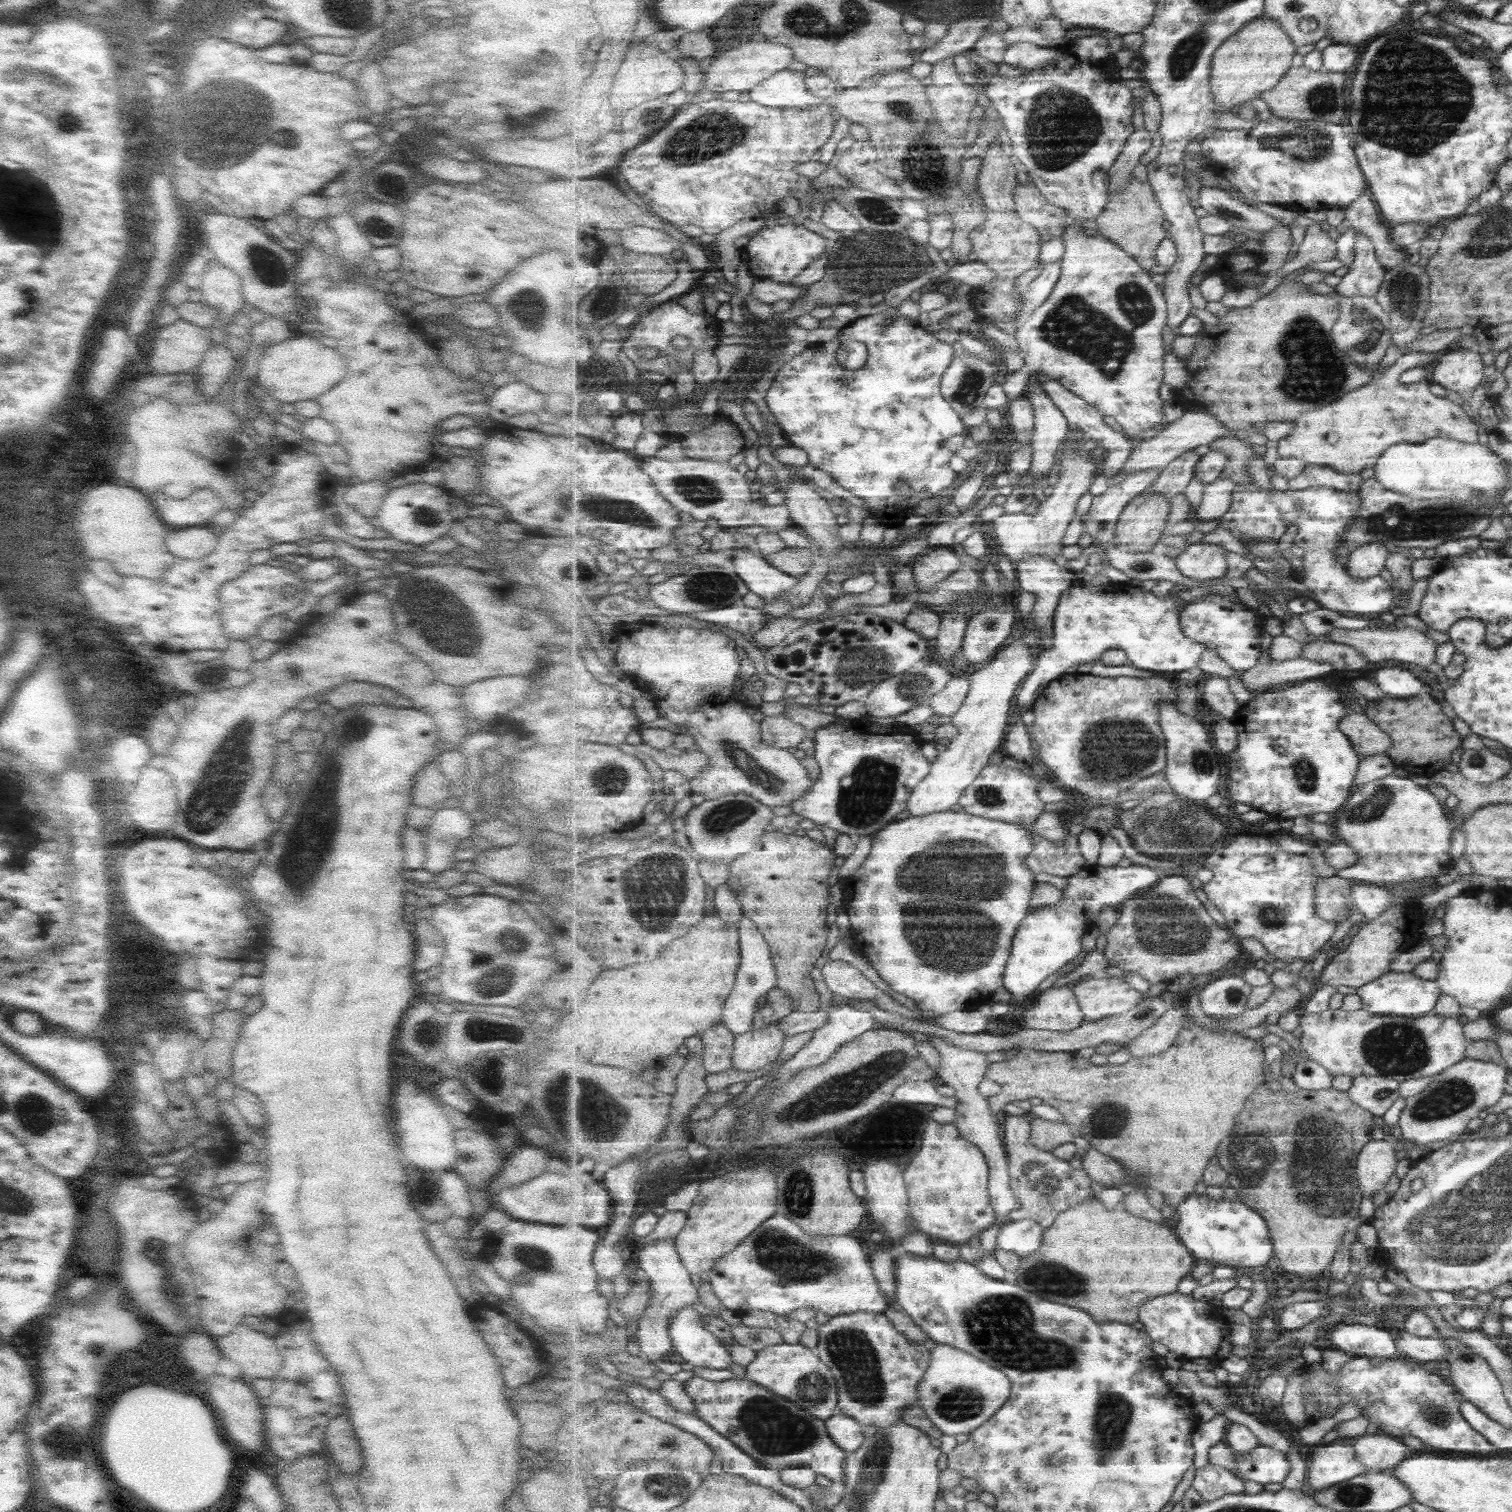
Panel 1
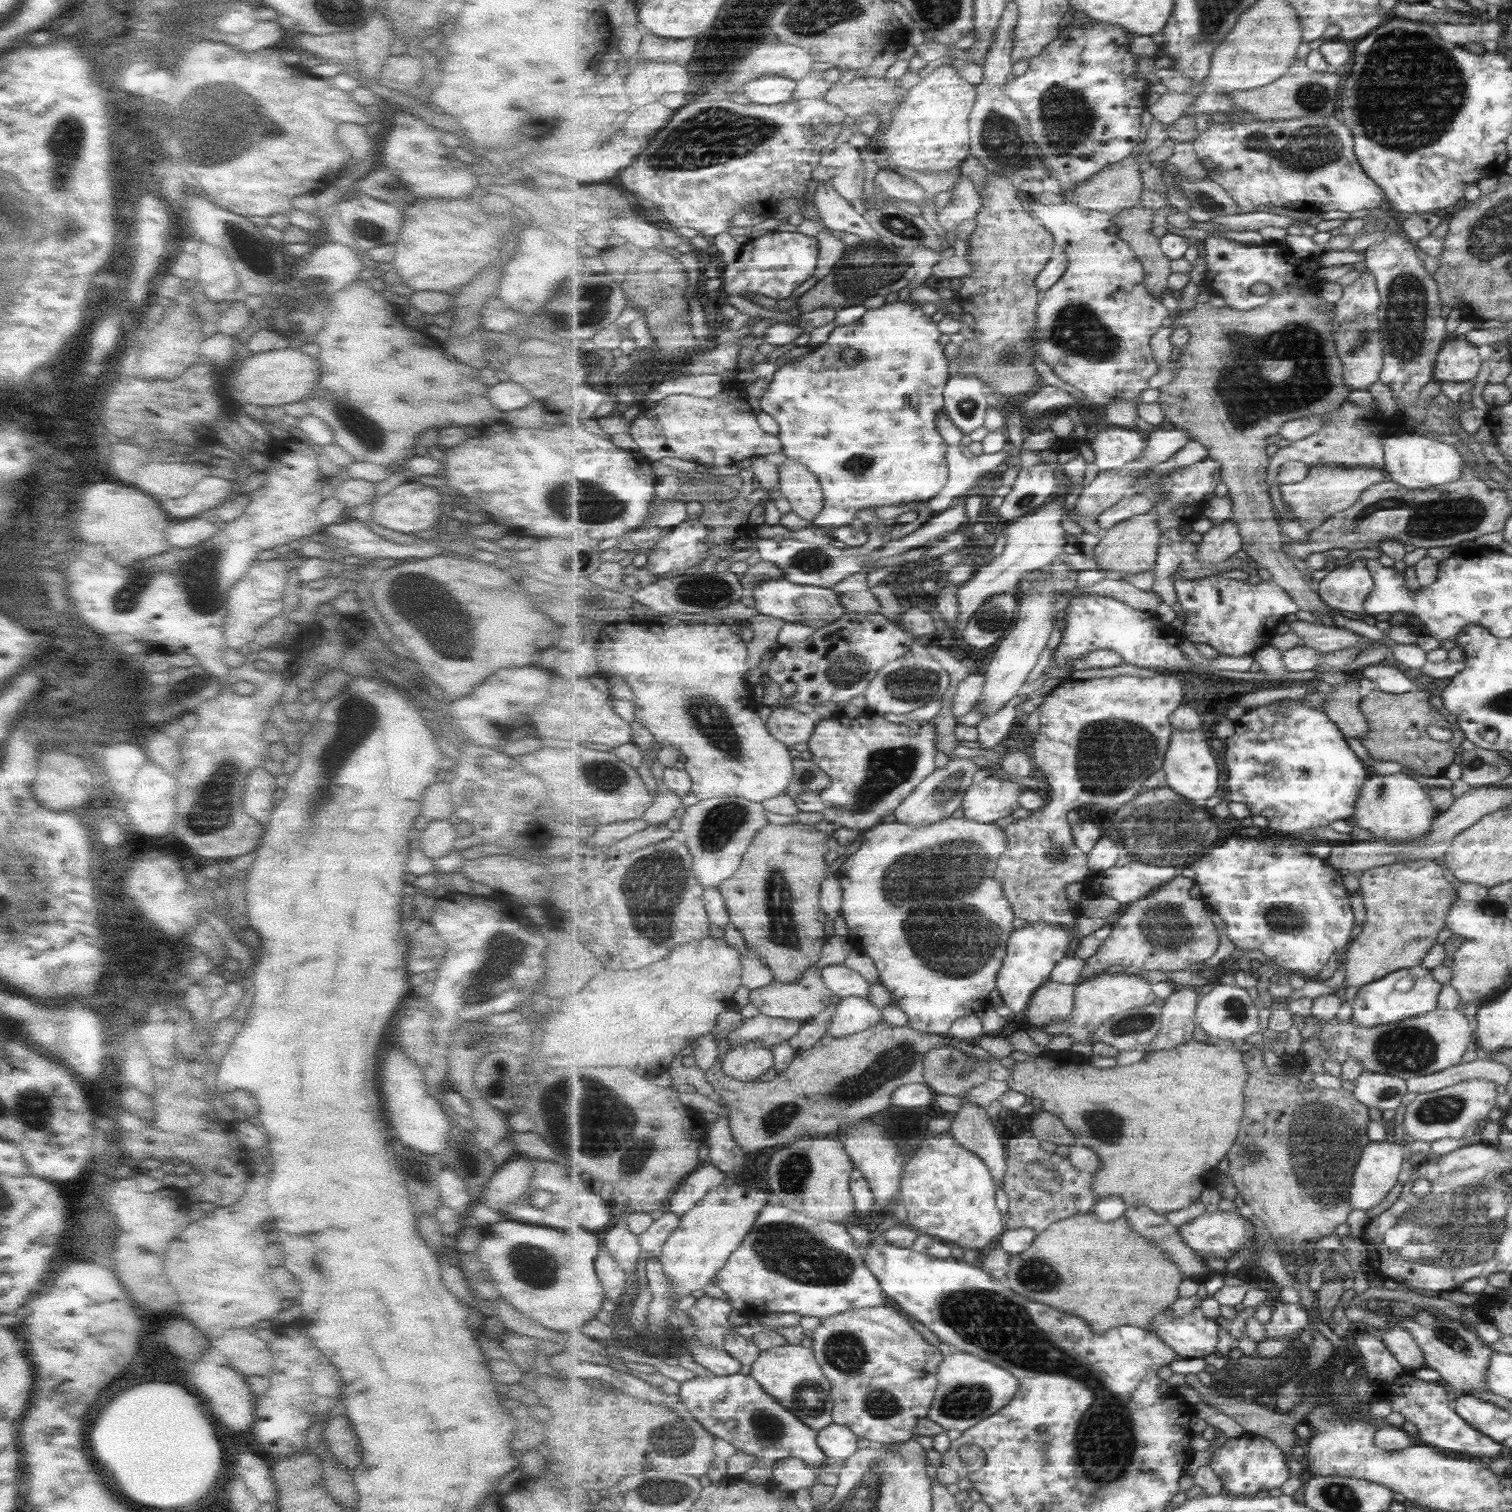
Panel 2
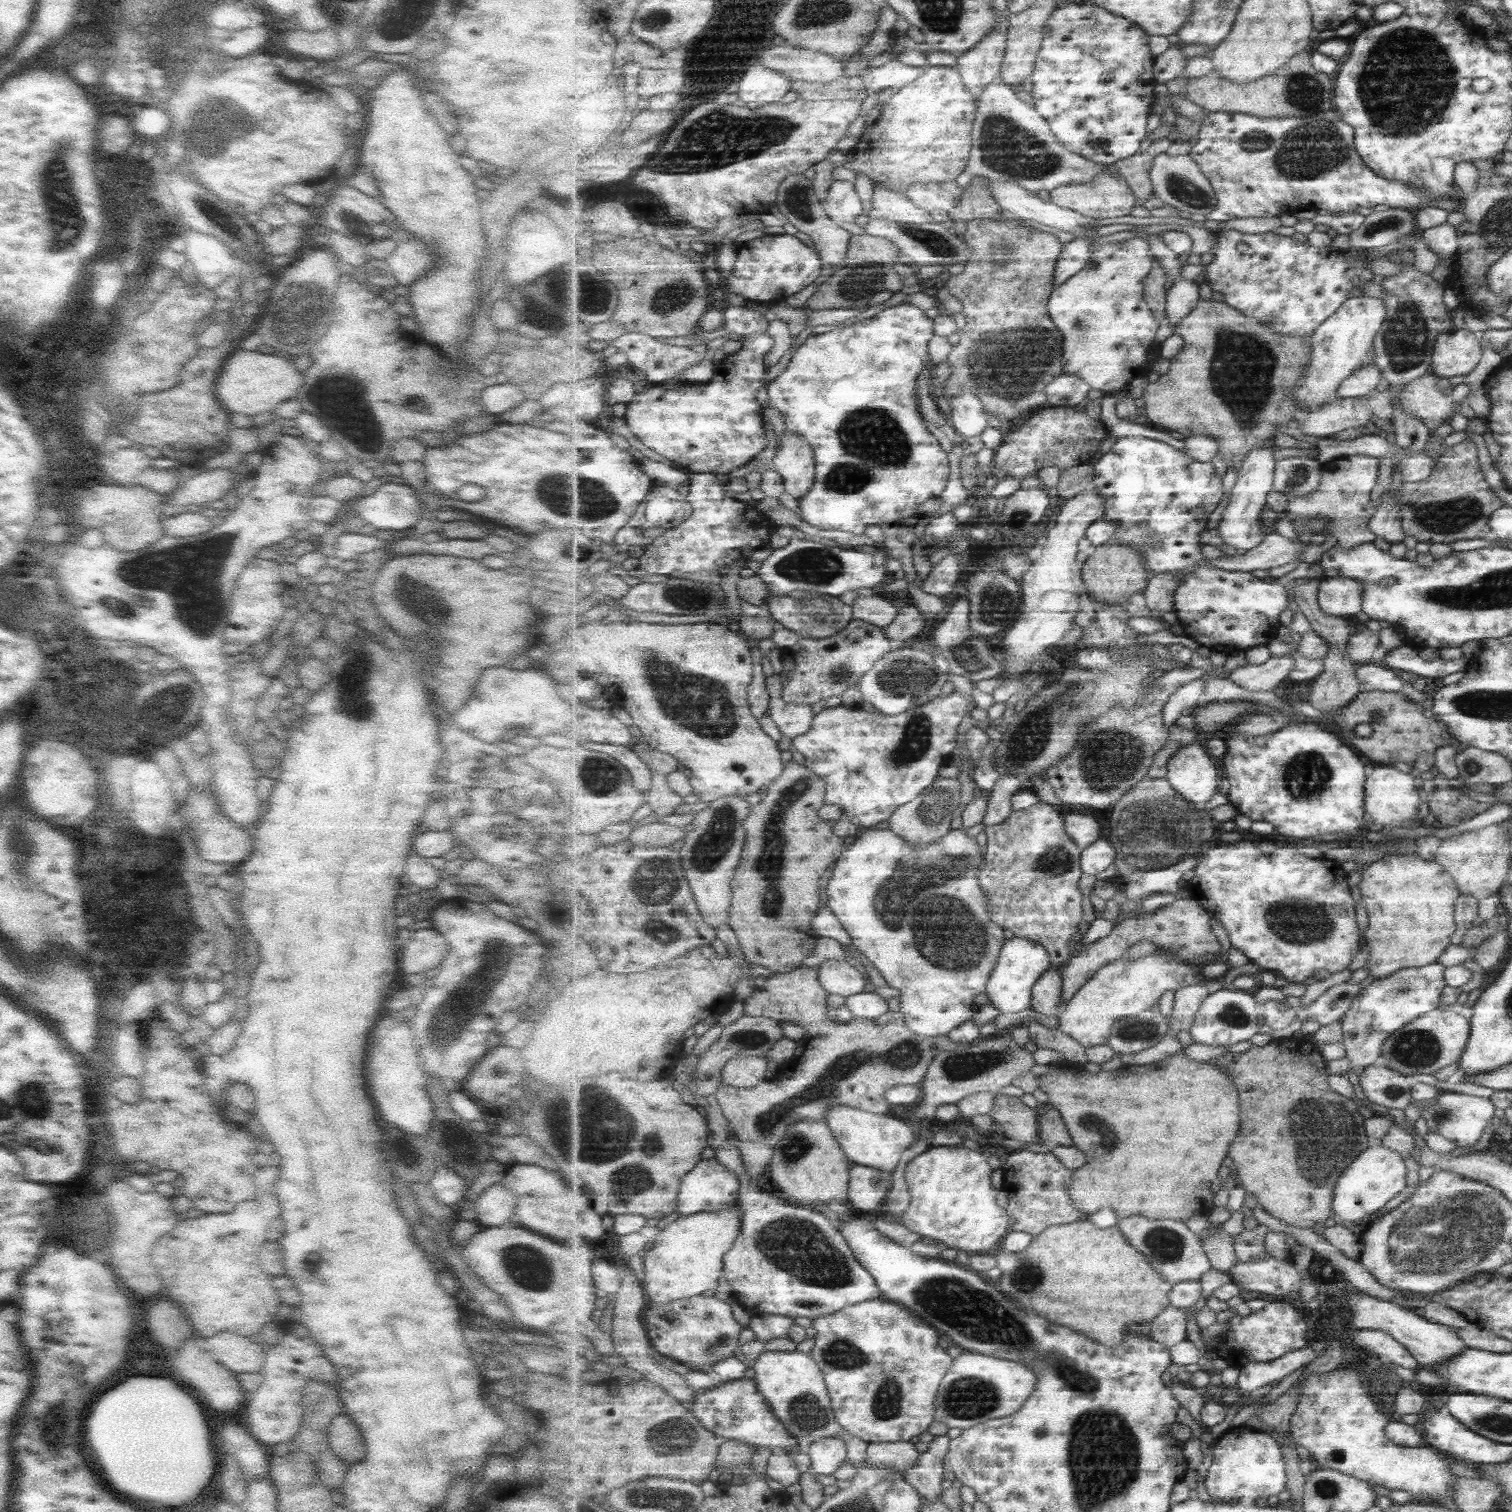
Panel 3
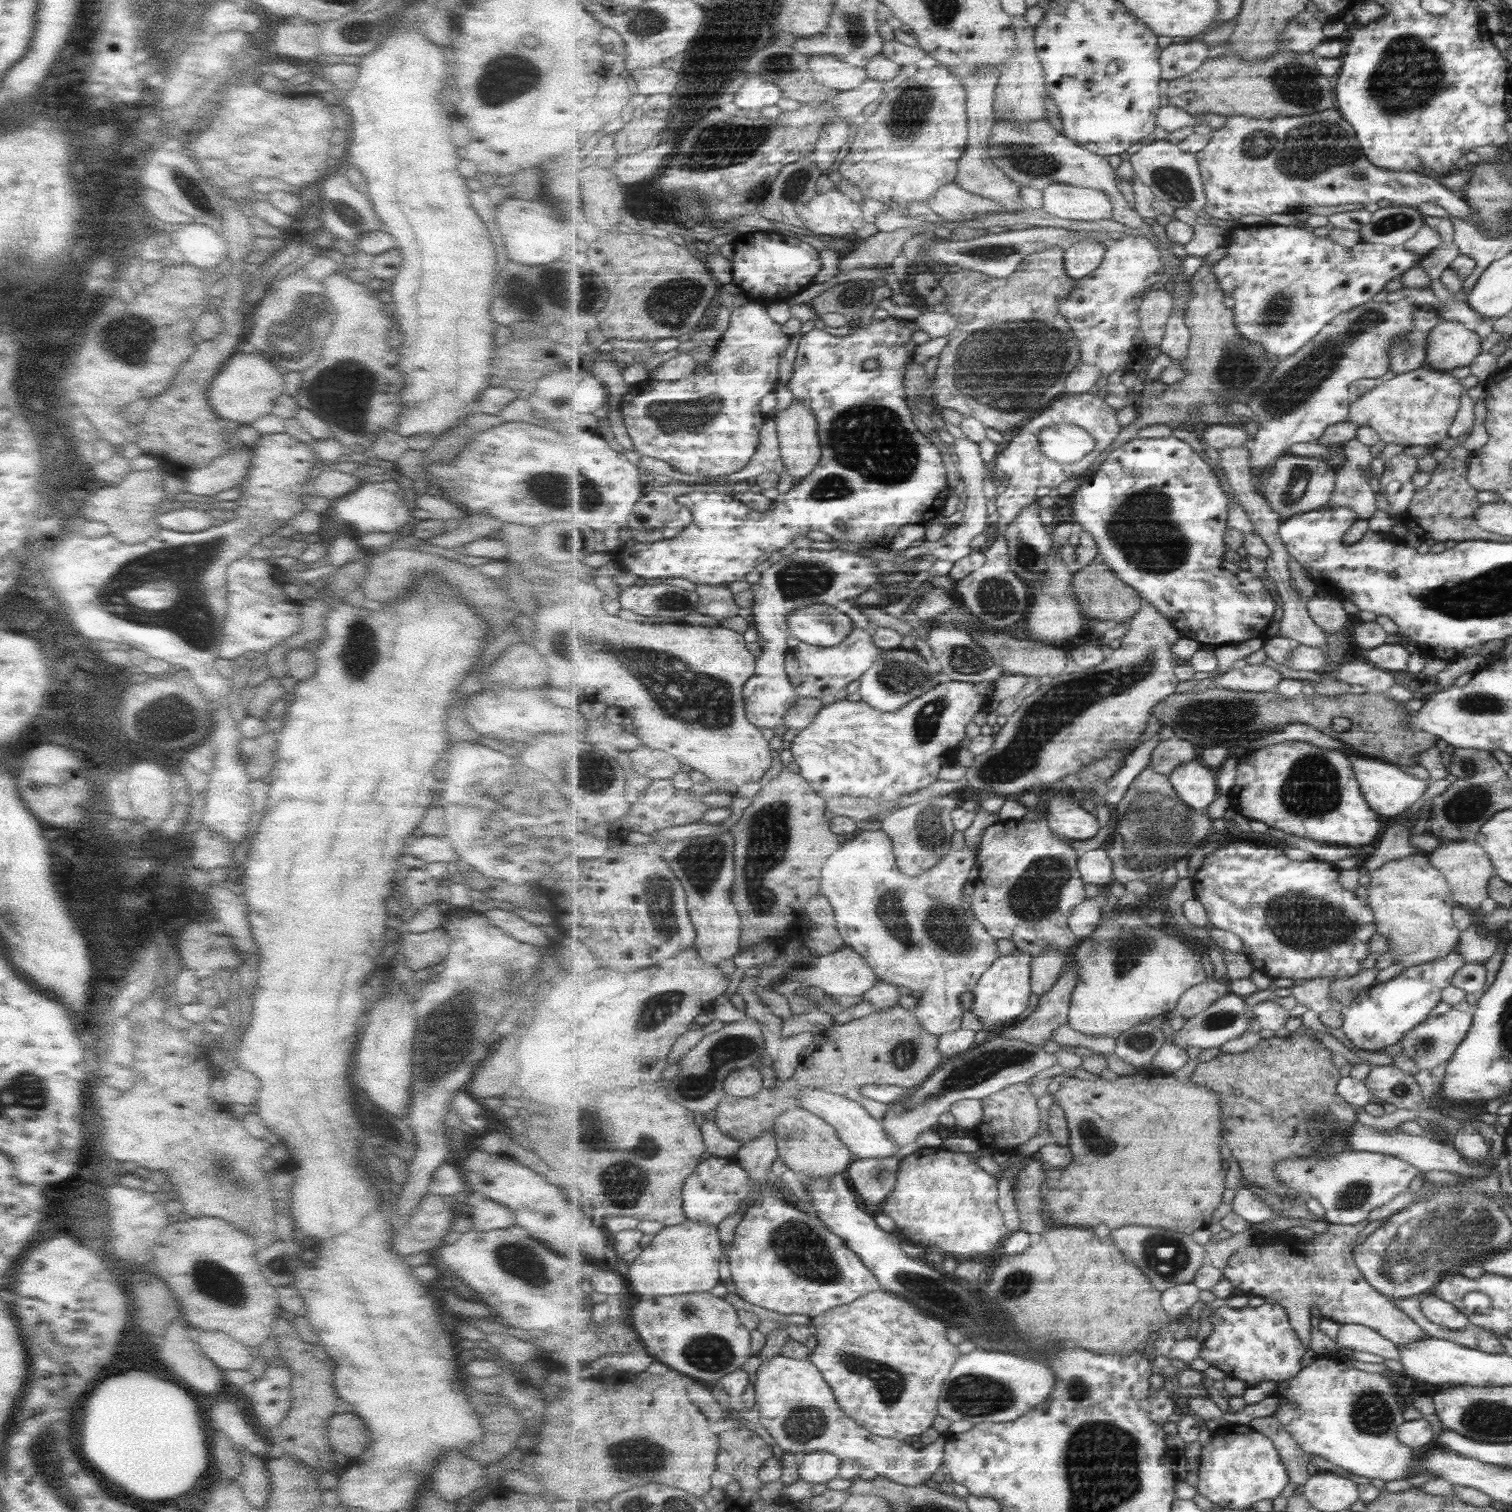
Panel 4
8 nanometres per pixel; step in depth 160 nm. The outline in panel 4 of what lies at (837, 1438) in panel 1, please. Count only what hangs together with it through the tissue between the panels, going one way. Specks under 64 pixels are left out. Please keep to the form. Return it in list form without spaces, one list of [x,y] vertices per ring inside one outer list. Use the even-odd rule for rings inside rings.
[[[813,1452],[799,1461],[798,1475],[804,1482],[824,1484],[838,1476],[842,1461],[827,1452]]]

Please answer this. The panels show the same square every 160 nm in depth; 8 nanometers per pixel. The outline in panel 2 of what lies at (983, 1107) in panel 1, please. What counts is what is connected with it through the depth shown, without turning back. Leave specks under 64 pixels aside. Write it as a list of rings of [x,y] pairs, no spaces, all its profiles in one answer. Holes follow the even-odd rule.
[[[967,1094],[961,1096],[963,1100],[963,1108],[955,1114],[955,1119],[952,1121],[950,1133],[963,1145],[963,1148],[969,1149],[971,1152],[978,1154],[986,1165],[990,1168],[991,1174],[996,1180],[996,1184],[1002,1184],[1004,1189],[1004,1178],[1008,1169],[1007,1151],[1006,1151],[1006,1137],[1001,1136],[1001,1128],[994,1120],[989,1118],[987,1109],[971,1104]]]

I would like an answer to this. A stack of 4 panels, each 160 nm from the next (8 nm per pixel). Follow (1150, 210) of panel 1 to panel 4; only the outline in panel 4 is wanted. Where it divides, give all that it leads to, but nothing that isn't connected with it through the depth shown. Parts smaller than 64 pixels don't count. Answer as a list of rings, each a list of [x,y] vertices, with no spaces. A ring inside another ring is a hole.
[[[1160,285],[1143,297],[1139,309],[1142,320],[1141,337],[1149,348],[1160,346],[1162,343],[1173,307],[1174,296]]]

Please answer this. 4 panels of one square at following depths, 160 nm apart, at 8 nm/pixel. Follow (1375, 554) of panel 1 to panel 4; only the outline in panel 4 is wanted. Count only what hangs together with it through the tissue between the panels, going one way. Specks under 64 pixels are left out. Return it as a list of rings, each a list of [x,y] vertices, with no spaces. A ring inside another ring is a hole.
[[[1315,596],[1307,605],[1312,620],[1326,634],[1335,634],[1349,624],[1349,614],[1345,612],[1343,602],[1339,598]]]

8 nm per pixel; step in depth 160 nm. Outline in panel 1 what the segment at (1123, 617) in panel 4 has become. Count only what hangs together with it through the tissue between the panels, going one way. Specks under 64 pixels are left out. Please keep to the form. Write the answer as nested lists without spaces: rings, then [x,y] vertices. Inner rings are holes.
[[[1143,492],[1121,514],[1115,530],[1113,546],[1124,546],[1131,554],[1151,552],[1161,542],[1166,529],[1171,502],[1165,496]]]

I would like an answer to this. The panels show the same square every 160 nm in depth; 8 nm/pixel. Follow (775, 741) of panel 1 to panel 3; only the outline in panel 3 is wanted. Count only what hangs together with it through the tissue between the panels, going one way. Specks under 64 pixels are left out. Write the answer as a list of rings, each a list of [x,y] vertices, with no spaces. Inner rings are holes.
[[[778,674],[767,678],[769,692],[769,718],[775,722],[783,736],[794,739],[811,730],[815,712],[811,704],[791,704],[782,697]]]

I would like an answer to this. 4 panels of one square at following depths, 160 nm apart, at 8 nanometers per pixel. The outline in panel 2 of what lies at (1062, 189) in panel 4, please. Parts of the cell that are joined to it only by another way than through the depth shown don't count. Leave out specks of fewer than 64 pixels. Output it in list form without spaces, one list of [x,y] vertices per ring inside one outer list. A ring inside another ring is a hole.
[[[1141,142],[1129,158],[1113,164],[1109,168],[1104,168],[1097,175],[1092,176],[1091,180],[1084,182],[1084,184],[1078,186],[1075,190],[1063,192],[1065,202],[1083,205],[1094,211],[1108,212],[1113,216],[1126,208],[1131,208],[1141,203],[1141,194],[1143,194],[1143,176],[1141,176],[1141,171],[1143,167],[1139,159],[1141,159],[1143,149],[1145,149],[1145,144]]]

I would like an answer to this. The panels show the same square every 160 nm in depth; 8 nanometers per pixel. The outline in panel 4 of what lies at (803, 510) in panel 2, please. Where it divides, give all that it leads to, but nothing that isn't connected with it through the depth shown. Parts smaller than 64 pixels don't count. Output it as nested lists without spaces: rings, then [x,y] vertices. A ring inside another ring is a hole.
[[[793,400],[786,409],[777,412],[775,420],[778,428],[780,449],[786,471],[793,477],[793,483],[799,485],[806,476],[818,466],[822,458],[822,444],[818,433],[815,413],[804,402]]]

